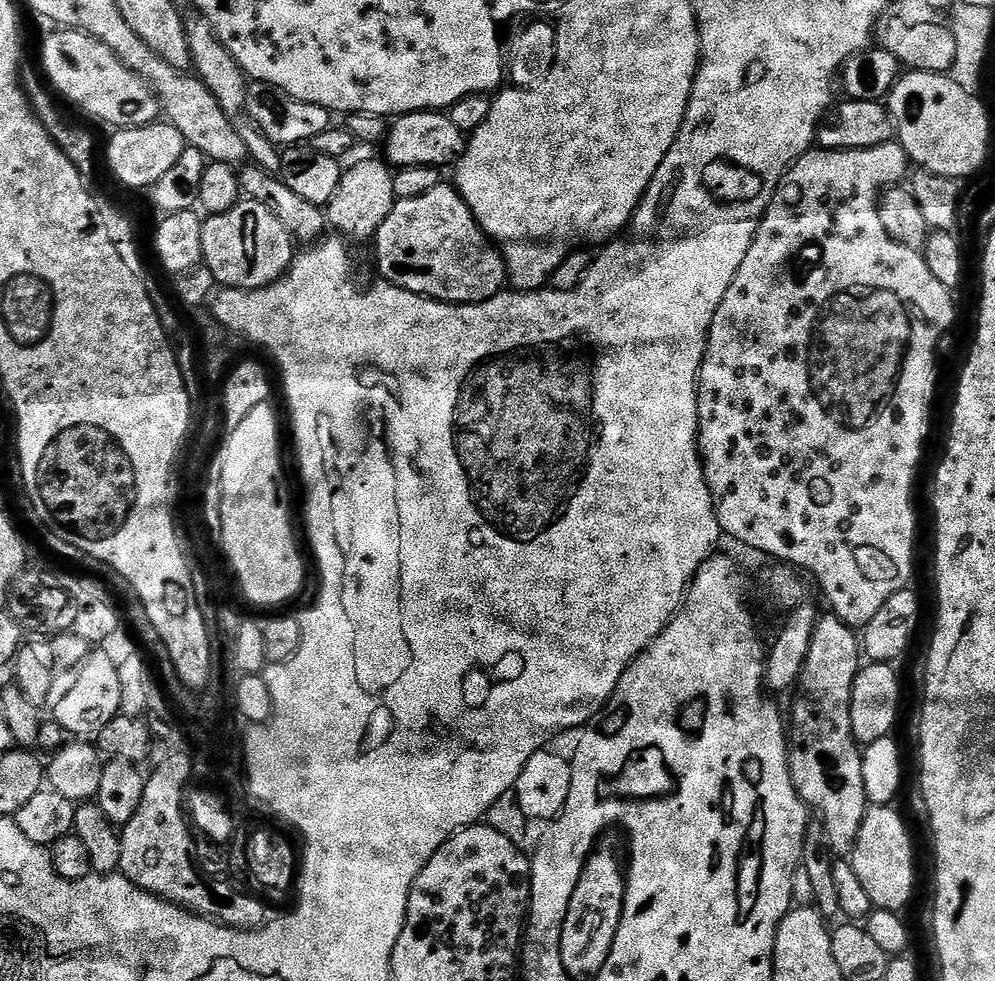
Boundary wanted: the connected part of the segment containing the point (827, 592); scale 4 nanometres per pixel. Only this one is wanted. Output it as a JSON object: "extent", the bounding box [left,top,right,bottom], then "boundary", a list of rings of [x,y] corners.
{"extent":[696,142,956,630],"boundary":[[[893,142],[893,143],[890,143],[890,144],[879,144],[879,145],[878,145],[878,146],[874,146],[874,147],[873,147],[873,148],[822,148],[822,147],[819,147],[819,146],[816,146],[816,147],[813,147],[813,148],[812,148],[812,149],[811,149],[811,150],[809,150],[809,151],[808,151],[808,152],[807,152],[807,153],[806,153],[806,154],[802,154],[802,155],[801,155],[801,156],[800,156],[800,157],[798,157],[798,159],[796,159],[796,160],[795,160],[795,162],[794,162],[794,163],[792,163],[792,167],[791,167],[791,168],[789,168],[789,169],[788,169],[788,171],[787,171],[787,172],[785,172],[785,173],[784,173],[784,176],[783,176],[783,177],[782,177],[782,178],[781,178],[781,179],[780,179],[780,184],[779,184],[779,186],[777,186],[777,188],[776,188],[776,193],[774,193],[774,195],[773,195],[773,196],[772,196],[772,200],[771,200],[771,201],[770,201],[770,203],[769,203],[769,204],[768,204],[768,209],[766,209],[766,210],[765,210],[765,211],[764,211],[764,217],[763,217],[763,218],[761,218],[761,219],[760,219],[760,225],[759,225],[759,226],[758,226],[758,230],[757,230],[757,231],[756,231],[756,233],[755,233],[755,234],[754,234],[754,238],[753,238],[753,239],[752,239],[752,241],[751,241],[751,242],[750,242],[750,250],[746,250],[746,258],[742,258],[742,266],[738,266],[738,270],[737,270],[737,271],[736,271],[736,273],[735,273],[735,274],[734,274],[734,282],[730,282],[730,290],[726,290],[726,294],[725,294],[725,295],[724,295],[724,297],[723,297],[723,298],[722,298],[722,306],[718,306],[718,310],[717,310],[717,311],[716,311],[716,313],[715,313],[715,314],[714,314],[714,322],[713,322],[713,323],[712,323],[712,325],[711,325],[711,326],[710,326],[710,330],[709,330],[709,331],[708,331],[708,345],[707,345],[707,346],[706,346],[706,350],[705,350],[705,351],[704,351],[704,361],[703,361],[703,362],[702,362],[702,366],[701,366],[701,367],[700,367],[700,377],[699,377],[699,378],[698,378],[698,382],[697,382],[697,383],[696,383],[696,401],[697,401],[697,402],[698,402],[698,443],[699,443],[699,445],[700,445],[700,463],[701,463],[701,464],[703,464],[703,466],[704,466],[704,481],[706,481],[706,483],[708,483],[708,489],[709,489],[709,490],[710,490],[710,494],[711,494],[711,495],[712,495],[712,505],[713,505],[713,506],[714,506],[714,510],[715,510],[715,511],[716,511],[716,517],[717,517],[717,518],[718,518],[718,522],[719,522],[719,523],[720,523],[720,530],[721,530],[721,533],[723,533],[723,535],[724,535],[724,536],[725,536],[725,537],[727,537],[727,539],[728,539],[728,536],[729,536],[729,538],[730,538],[730,539],[732,539],[732,540],[737,540],[737,542],[738,542],[738,543],[740,543],[740,544],[745,544],[745,546],[746,546],[746,547],[748,547],[748,548],[753,548],[753,550],[754,550],[754,551],[756,551],[756,552],[765,552],[765,554],[766,554],[766,555],[768,555],[768,556],[773,556],[773,558],[774,558],[774,559],[776,559],[776,560],[773,560],[773,561],[776,561],[776,562],[779,562],[779,563],[780,563],[780,564],[781,564],[781,565],[784,565],[784,566],[791,566],[791,567],[792,567],[792,568],[793,568],[793,569],[796,569],[796,570],[799,570],[799,571],[800,571],[800,572],[801,572],[801,573],[803,573],[803,572],[802,572],[802,571],[804,571],[804,572],[809,572],[809,574],[810,574],[810,575],[812,575],[812,576],[813,576],[813,578],[814,578],[814,579],[816,579],[816,580],[817,580],[817,582],[818,582],[818,583],[820,583],[820,588],[821,588],[821,590],[822,590],[822,591],[824,591],[824,596],[825,596],[825,598],[826,598],[826,599],[828,599],[828,604],[829,604],[829,606],[830,606],[830,607],[832,607],[832,608],[829,608],[829,609],[830,609],[830,612],[831,612],[831,615],[834,615],[834,616],[837,616],[837,617],[838,617],[838,618],[839,618],[839,619],[840,619],[840,621],[841,621],[841,622],[843,622],[843,623],[844,623],[844,624],[845,624],[845,626],[847,626],[847,627],[848,627],[848,628],[851,628],[851,629],[853,629],[853,630],[862,630],[862,629],[863,629],[863,628],[865,628],[865,627],[866,627],[866,626],[867,626],[867,625],[868,625],[868,624],[869,624],[869,622],[870,622],[870,621],[871,621],[871,620],[872,620],[872,619],[873,619],[873,618],[874,618],[874,617],[876,617],[876,615],[878,615],[878,610],[882,610],[882,606],[883,606],[883,604],[885,604],[885,603],[886,603],[886,598],[890,598],[890,594],[894,594],[894,593],[895,593],[895,592],[901,592],[901,590],[902,590],[902,589],[903,589],[903,588],[907,588],[907,587],[909,587],[909,585],[911,585],[911,584],[912,584],[912,583],[913,583],[913,582],[912,582],[912,581],[911,581],[911,580],[912,580],[912,555],[914,555],[914,554],[915,554],[915,552],[916,552],[916,508],[915,508],[915,506],[914,506],[914,505],[912,505],[912,483],[914,483],[914,482],[915,482],[915,480],[916,480],[916,467],[918,467],[918,466],[919,466],[919,464],[920,464],[920,455],[922,455],[922,454],[923,454],[923,452],[924,452],[924,435],[926,435],[926,434],[927,434],[927,432],[928,432],[928,415],[930,415],[930,414],[931,414],[931,412],[932,412],[932,399],[934,399],[934,398],[935,398],[935,396],[936,396],[936,347],[938,347],[938,346],[939,346],[939,344],[940,344],[940,339],[942,339],[942,338],[943,338],[943,336],[944,336],[944,331],[946,331],[946,330],[947,330],[947,328],[948,328],[948,327],[950,327],[950,326],[951,326],[951,324],[952,324],[952,323],[954,323],[954,322],[955,322],[955,320],[956,320],[956,308],[955,308],[955,306],[954,306],[954,305],[952,305],[952,296],[953,296],[953,293],[952,293],[952,292],[951,292],[951,291],[950,291],[950,290],[949,290],[949,289],[948,289],[948,288],[947,288],[947,287],[946,287],[946,286],[942,286],[942,282],[938,282],[938,278],[934,278],[934,274],[930,274],[930,266],[929,266],[929,265],[928,265],[928,264],[927,264],[927,262],[925,262],[925,261],[924,261],[924,257],[923,257],[923,255],[921,255],[921,253],[920,253],[920,252],[919,252],[919,251],[917,251],[917,249],[914,249],[914,248],[907,248],[907,247],[906,247],[906,246],[902,246],[902,245],[901,245],[901,244],[899,244],[899,243],[898,243],[898,242],[894,242],[894,238],[890,238],[890,234],[886,234],[886,229],[884,229],[884,228],[883,228],[883,227],[882,227],[882,218],[878,218],[878,206],[879,206],[879,205],[880,205],[880,197],[881,197],[881,195],[882,195],[882,193],[883,193],[883,191],[884,191],[884,189],[885,189],[885,188],[887,188],[887,187],[889,187],[889,186],[896,186],[896,185],[899,185],[899,184],[900,184],[900,183],[901,183],[901,181],[903,181],[903,180],[900,180],[900,179],[902,179],[902,178],[903,178],[903,176],[904,176],[904,175],[905,175],[905,176],[904,176],[904,179],[905,179],[905,177],[907,177],[907,176],[908,176],[908,175],[909,175],[909,172],[910,172],[910,161],[909,161],[909,158],[908,158],[908,156],[907,156],[907,155],[906,155],[906,153],[905,153],[905,152],[904,152],[904,147],[903,147],[903,146],[902,146],[902,145],[901,145],[901,144],[900,144],[900,143],[898,143],[898,142]]]}

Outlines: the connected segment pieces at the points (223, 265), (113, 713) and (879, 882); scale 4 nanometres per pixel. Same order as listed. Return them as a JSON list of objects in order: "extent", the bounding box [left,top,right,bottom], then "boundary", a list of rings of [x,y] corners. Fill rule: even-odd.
[{"extent":[202,198,294,290],"boundary":[[[247,198],[241,199],[240,203],[229,212],[208,216],[202,226],[203,267],[208,268],[210,274],[214,274],[217,285],[224,288],[251,290],[275,284],[292,266],[294,259],[292,247],[294,247],[294,241],[292,235],[286,230],[286,226],[282,226],[282,222],[278,222],[278,218],[274,218],[274,214],[270,214],[270,210],[266,210],[266,206],[258,206],[258,202]]]},{"extent":[50,651,122,738],"boundary":[[[89,651],[83,664],[75,669],[76,681],[69,683],[56,709],[50,714],[61,730],[72,738],[96,738],[109,722],[120,715],[122,682],[118,679],[118,663],[108,652]],[[68,694],[68,696],[66,696]]]},{"extent":[850,806,916,913],"boundary":[[[872,806],[862,822],[862,830],[858,830],[858,842],[854,846],[850,863],[854,874],[862,881],[866,894],[870,894],[870,902],[876,908],[885,908],[891,912],[903,913],[904,907],[912,900],[912,887],[916,884],[916,868],[912,865],[912,836],[904,825],[904,820],[892,806]]]}]

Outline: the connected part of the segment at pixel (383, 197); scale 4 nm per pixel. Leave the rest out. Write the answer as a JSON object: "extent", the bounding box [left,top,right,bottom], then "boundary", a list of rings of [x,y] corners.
{"extent":[326,159,396,241],"boundary":[[[383,159],[380,160],[360,160],[353,168],[345,167],[344,176],[338,182],[338,190],[332,201],[326,205],[327,223],[331,227],[333,224],[341,232],[337,233],[349,241],[371,241],[378,226],[386,222],[386,214],[390,214],[390,210],[396,204],[393,169]]]}

